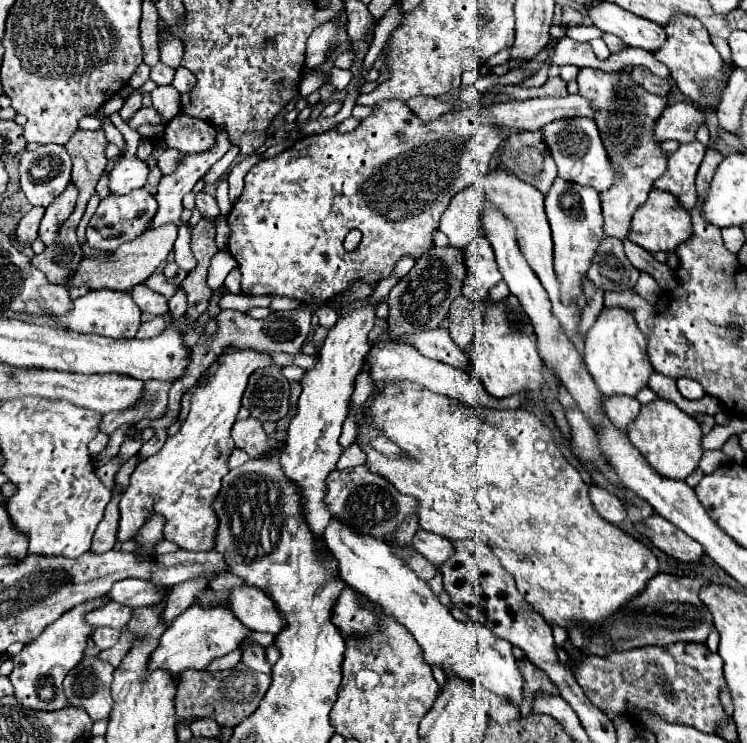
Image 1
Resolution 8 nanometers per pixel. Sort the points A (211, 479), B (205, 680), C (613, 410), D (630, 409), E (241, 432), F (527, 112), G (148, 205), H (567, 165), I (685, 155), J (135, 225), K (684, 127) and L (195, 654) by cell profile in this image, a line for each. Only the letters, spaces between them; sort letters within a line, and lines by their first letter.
A
B
C D
E
F
G J
H
I
K
L

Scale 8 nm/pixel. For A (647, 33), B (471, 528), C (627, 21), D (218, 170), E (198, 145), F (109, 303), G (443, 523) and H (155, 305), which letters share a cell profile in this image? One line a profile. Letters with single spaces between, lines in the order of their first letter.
A C
B G
D
E
F
H

